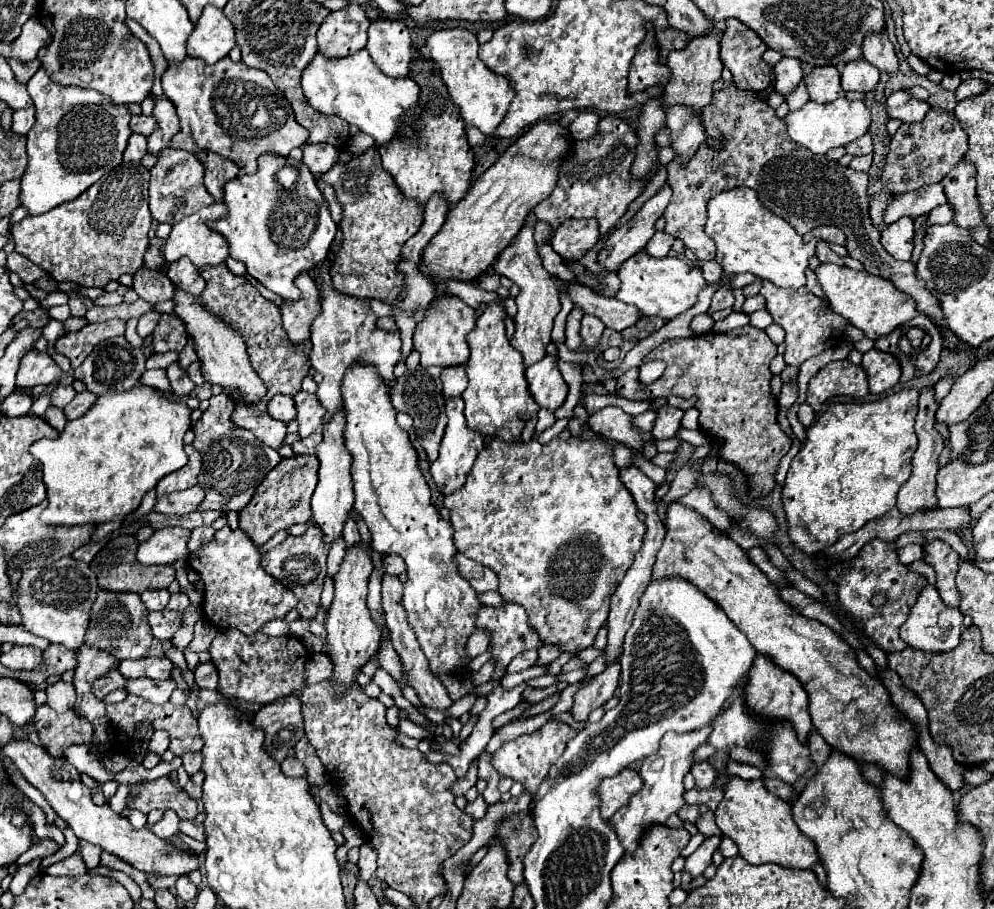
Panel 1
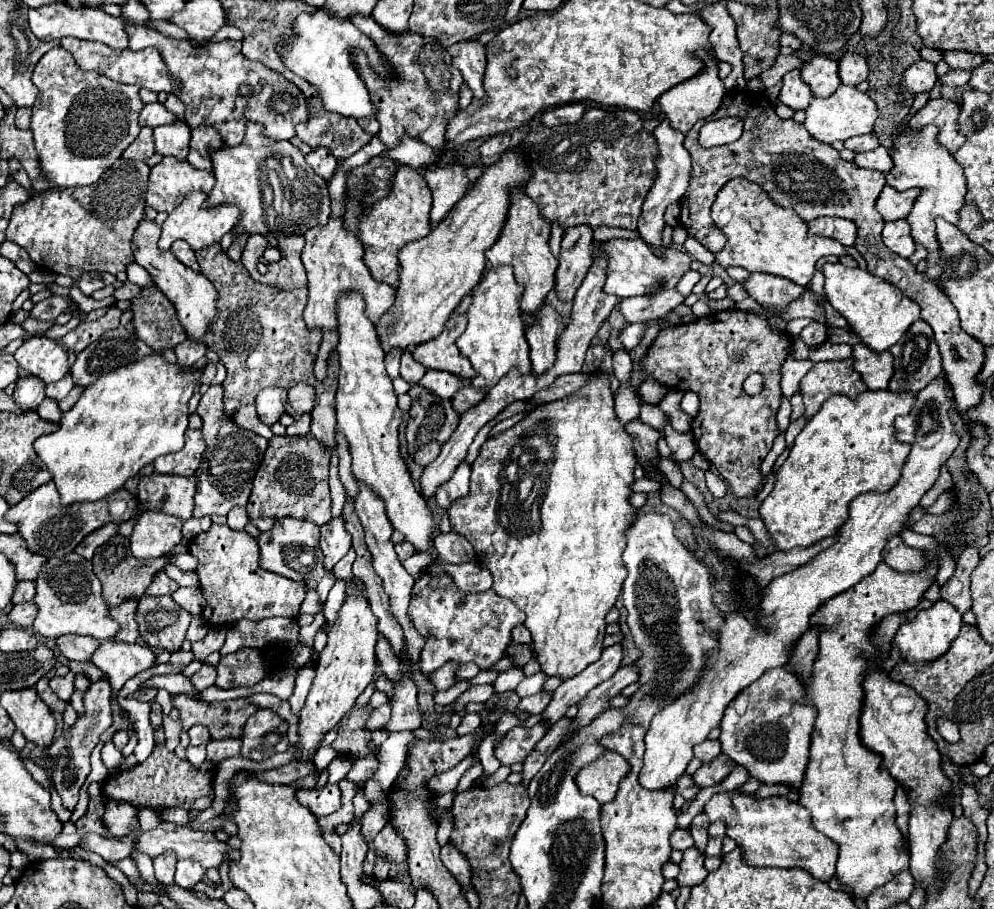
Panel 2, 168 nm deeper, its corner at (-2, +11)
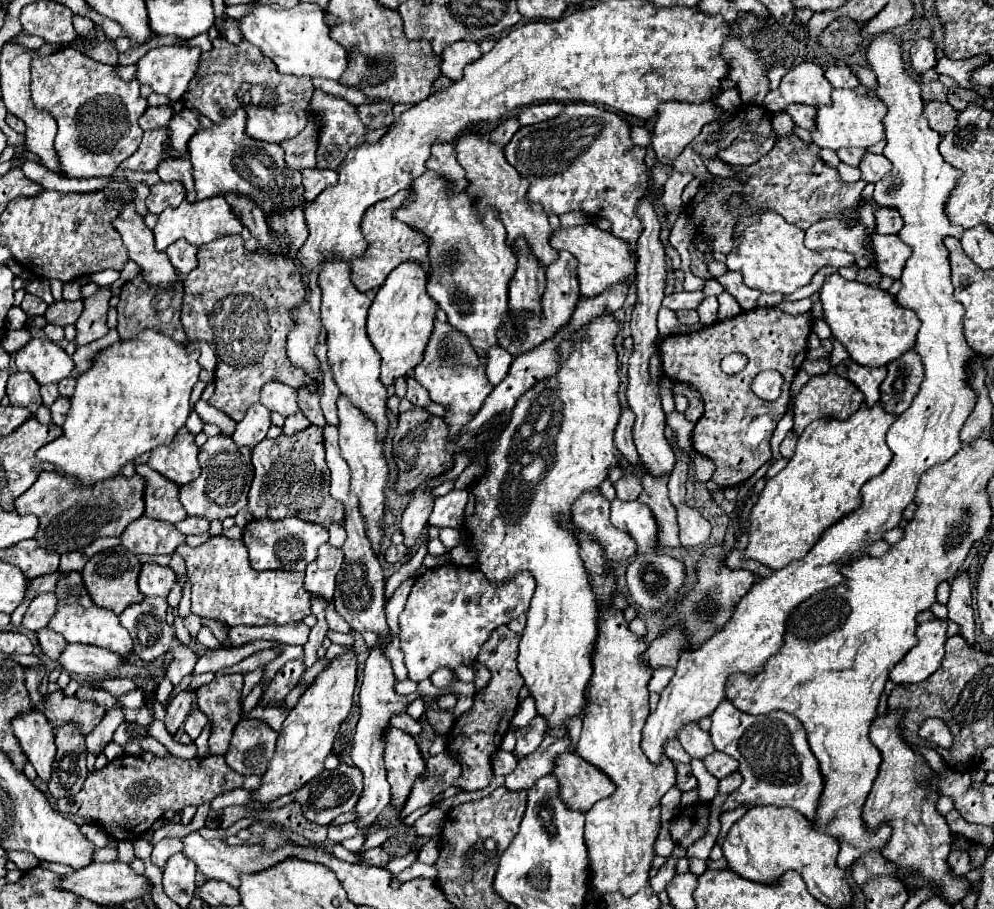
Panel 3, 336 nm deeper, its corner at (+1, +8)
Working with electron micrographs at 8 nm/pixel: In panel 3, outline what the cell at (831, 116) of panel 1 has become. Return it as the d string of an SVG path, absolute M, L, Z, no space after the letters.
M833 90L833 104L817 108L815 128L811 130L813 144L817 144L819 148L831 148L831 150L837 150L843 146L869 148L871 144L883 138L883 132L885 132L883 116L885 116L885 104L881 100L871 100L853 90Z

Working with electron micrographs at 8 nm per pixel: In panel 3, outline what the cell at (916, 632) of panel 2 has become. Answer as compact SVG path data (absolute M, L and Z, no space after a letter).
M933 618L929 622L923 622L917 626L917 638L919 644L911 648L901 662L895 664L889 678L895 684L917 684L923 682L927 676L931 676L945 656L945 640L947 640L947 618Z

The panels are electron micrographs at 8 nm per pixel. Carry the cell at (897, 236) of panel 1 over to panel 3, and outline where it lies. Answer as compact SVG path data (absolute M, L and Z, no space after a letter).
M875 234L871 244L877 254L877 270L883 276L899 278L913 250L907 244L903 244L897 234Z

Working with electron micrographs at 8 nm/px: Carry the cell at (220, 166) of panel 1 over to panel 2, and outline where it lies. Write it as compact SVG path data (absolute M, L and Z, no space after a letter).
M200 125L198 129L190 131L190 153L188 153L186 159L196 169L212 171L212 167L210 167L210 149L218 149L222 145L224 145L224 141L222 141L220 133L214 127Z

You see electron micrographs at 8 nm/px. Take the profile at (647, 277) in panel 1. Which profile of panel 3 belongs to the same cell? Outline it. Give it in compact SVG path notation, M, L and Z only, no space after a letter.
M593 224L585 226L575 226L575 228L561 228L559 232L553 234L551 244L555 250L569 250L571 254L577 256L579 266L577 266L577 276L579 276L579 286L581 294L587 298L593 298L613 284L627 284L627 280L633 276L635 266L637 266L637 252L629 248L625 240L615 238L611 232L599 230Z

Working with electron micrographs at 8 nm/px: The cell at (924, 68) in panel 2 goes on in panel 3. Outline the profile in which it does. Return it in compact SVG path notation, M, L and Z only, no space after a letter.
M929 38L917 40L909 52L909 60L915 74L925 74L927 70L935 68L937 58L935 58L935 46L931 44L931 40Z

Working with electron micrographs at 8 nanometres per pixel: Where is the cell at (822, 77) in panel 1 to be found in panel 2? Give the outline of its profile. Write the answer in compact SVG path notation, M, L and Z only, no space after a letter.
M812 57L804 61L804 67L800 69L800 77L802 81L806 81L814 97L830 97L840 85L838 63L826 57Z

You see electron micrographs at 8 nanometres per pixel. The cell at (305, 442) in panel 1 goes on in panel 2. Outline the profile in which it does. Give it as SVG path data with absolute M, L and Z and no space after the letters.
M306 415L306 417L298 417L292 425L288 425L286 427L286 435L300 435L300 437L304 437L306 433L310 431L310 415Z

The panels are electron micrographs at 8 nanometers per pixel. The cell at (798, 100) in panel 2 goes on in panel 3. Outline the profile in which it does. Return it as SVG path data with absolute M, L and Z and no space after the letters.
M791 104L787 110L785 110L793 122L805 130L811 130L811 124L815 124L815 108L809 106L809 104Z

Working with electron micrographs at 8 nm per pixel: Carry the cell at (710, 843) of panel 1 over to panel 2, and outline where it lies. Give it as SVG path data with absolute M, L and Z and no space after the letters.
M694 847L684 851L684 859L680 863L680 875L676 877L678 887L694 887L706 879L708 871L704 869L704 855Z

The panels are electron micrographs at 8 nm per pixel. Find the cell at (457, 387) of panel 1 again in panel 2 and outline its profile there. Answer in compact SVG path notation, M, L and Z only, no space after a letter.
M426 371L424 377L418 381L418 385L422 385L422 389L428 389L430 393L434 393L436 397L450 399L464 385L464 381L452 373Z

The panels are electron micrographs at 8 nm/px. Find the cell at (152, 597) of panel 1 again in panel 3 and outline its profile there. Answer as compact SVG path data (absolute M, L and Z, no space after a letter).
M143 564L139 574L139 590L143 596L161 596L167 598L175 584L175 572L169 566Z

